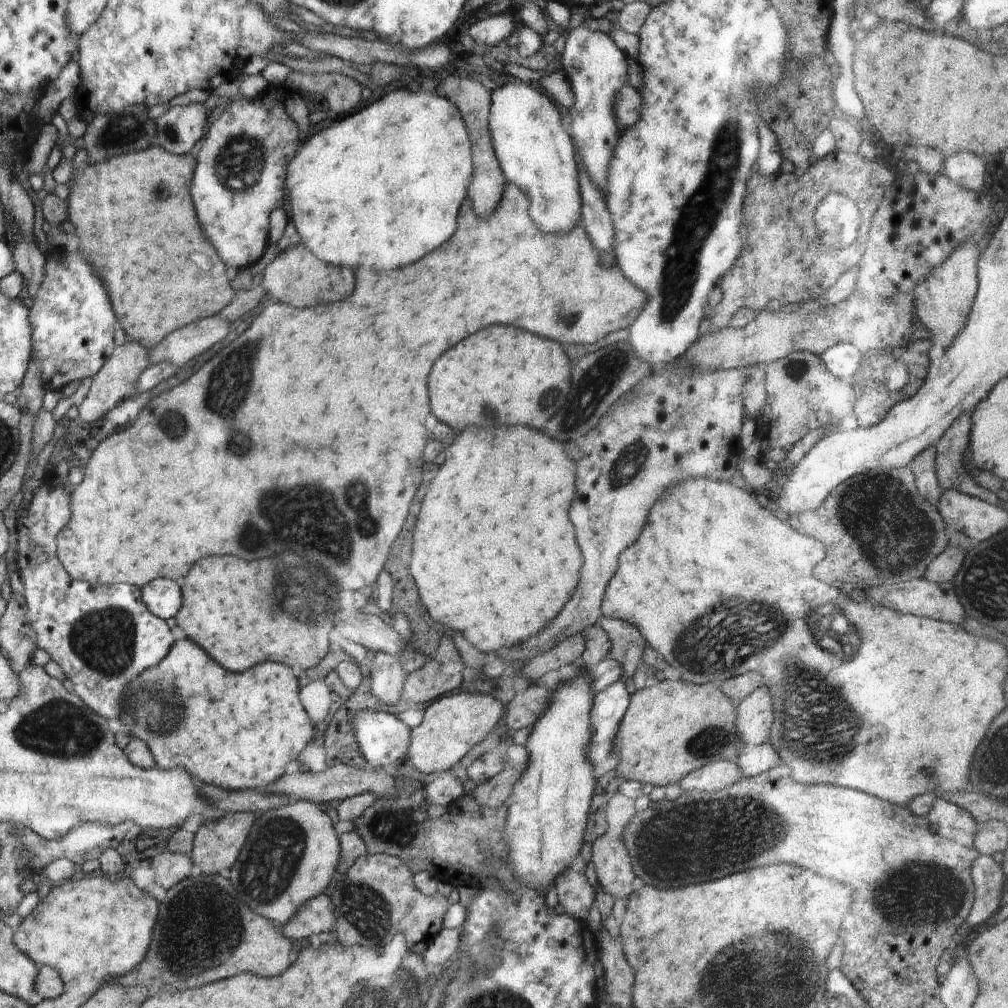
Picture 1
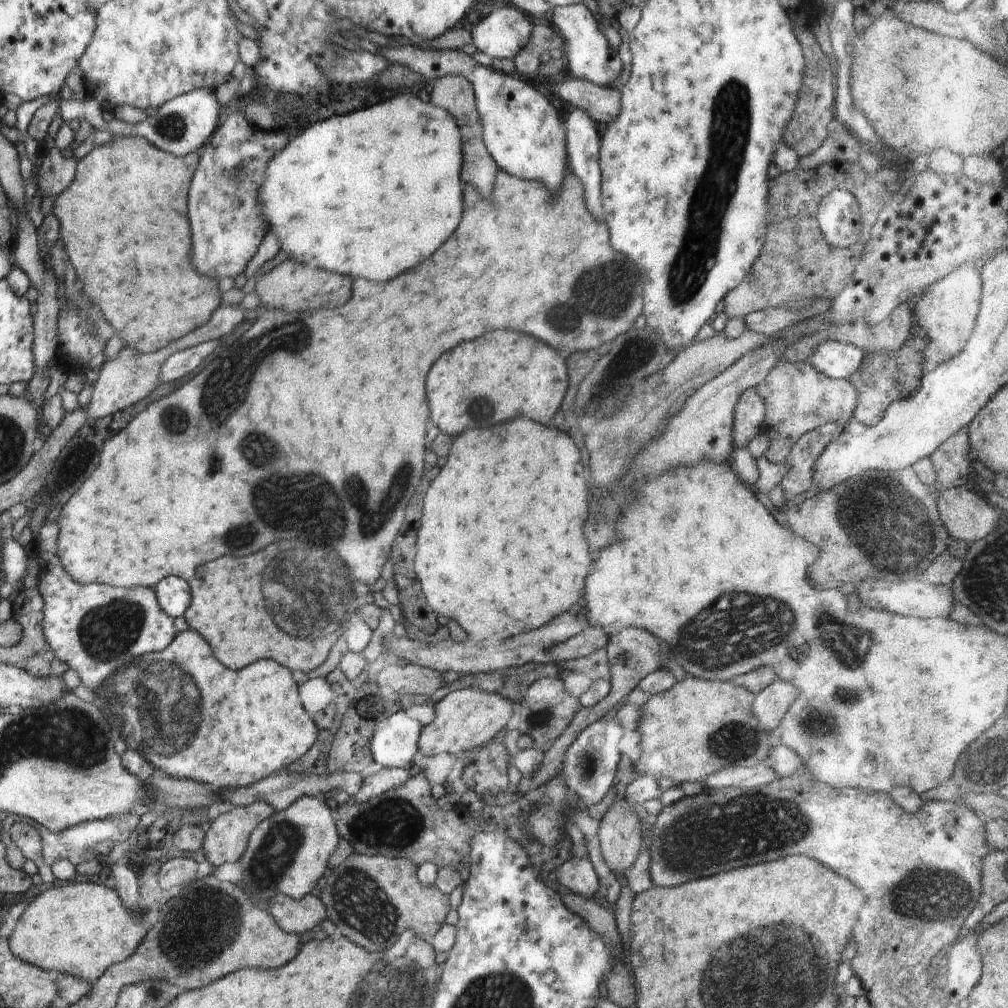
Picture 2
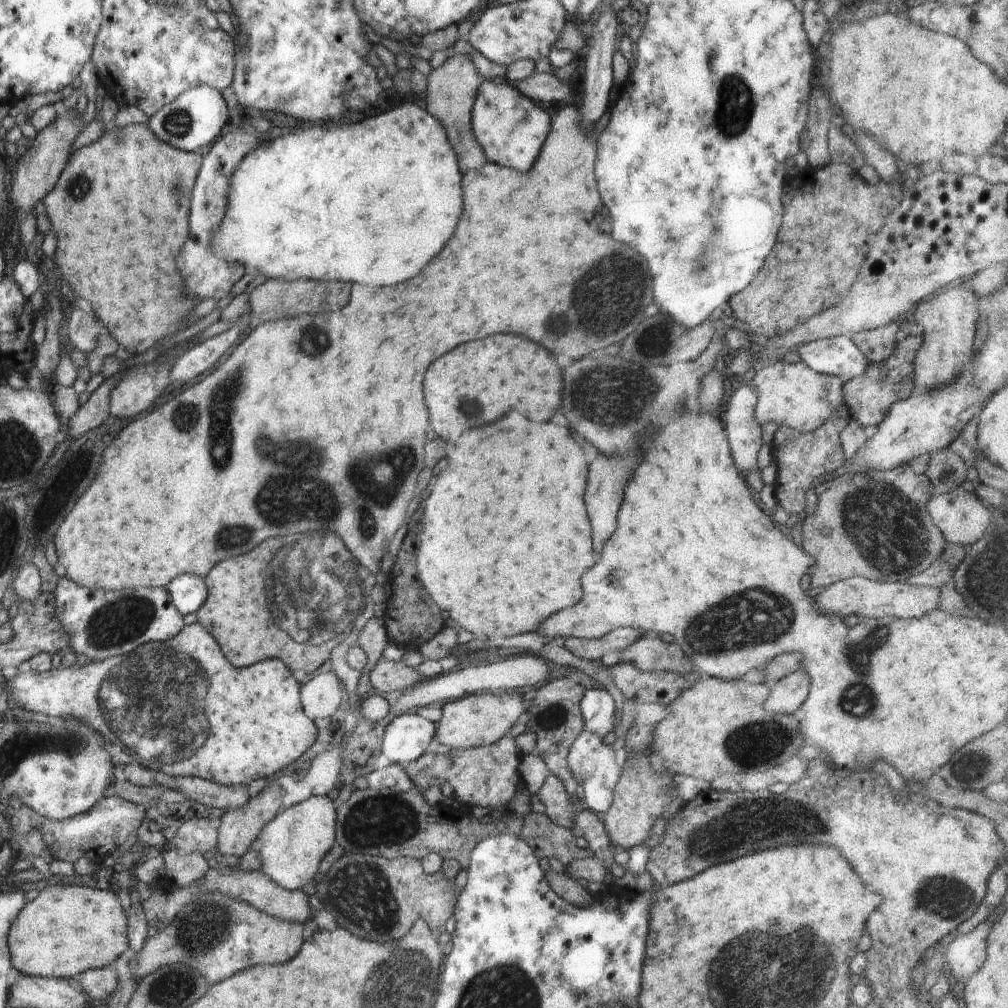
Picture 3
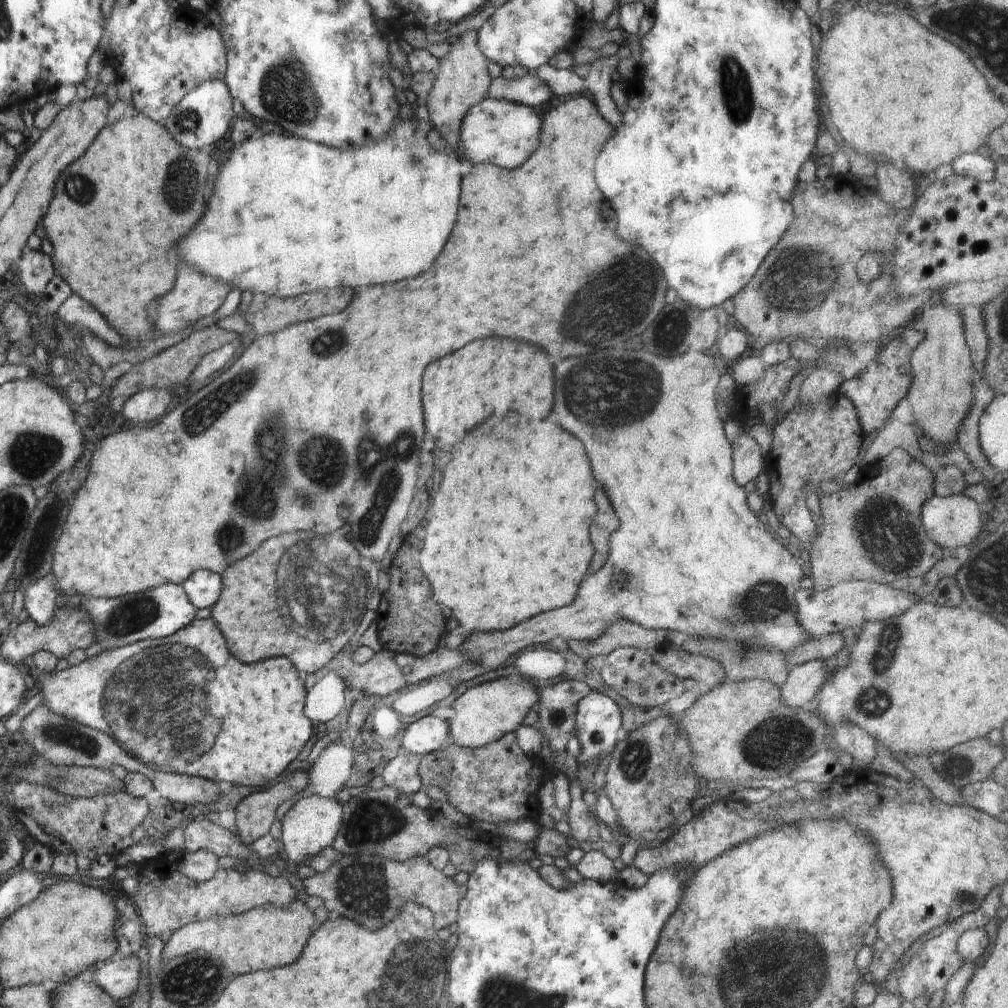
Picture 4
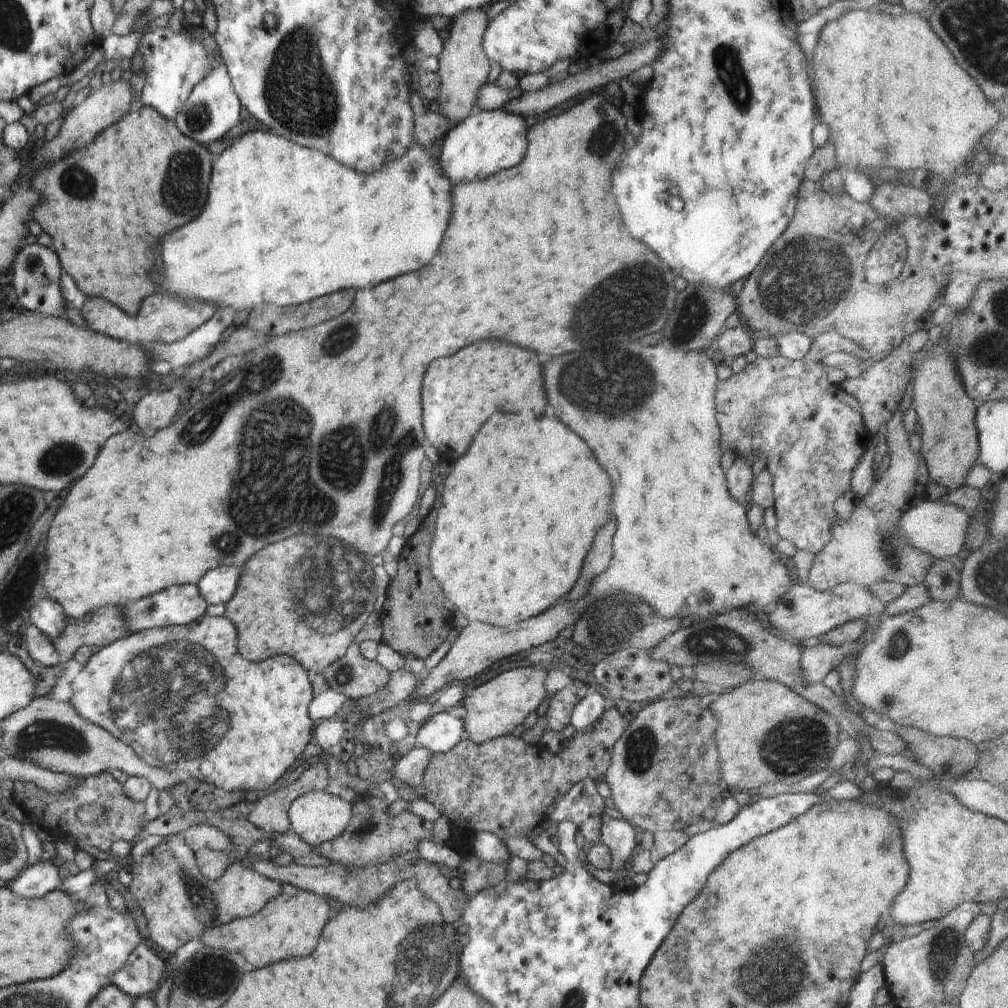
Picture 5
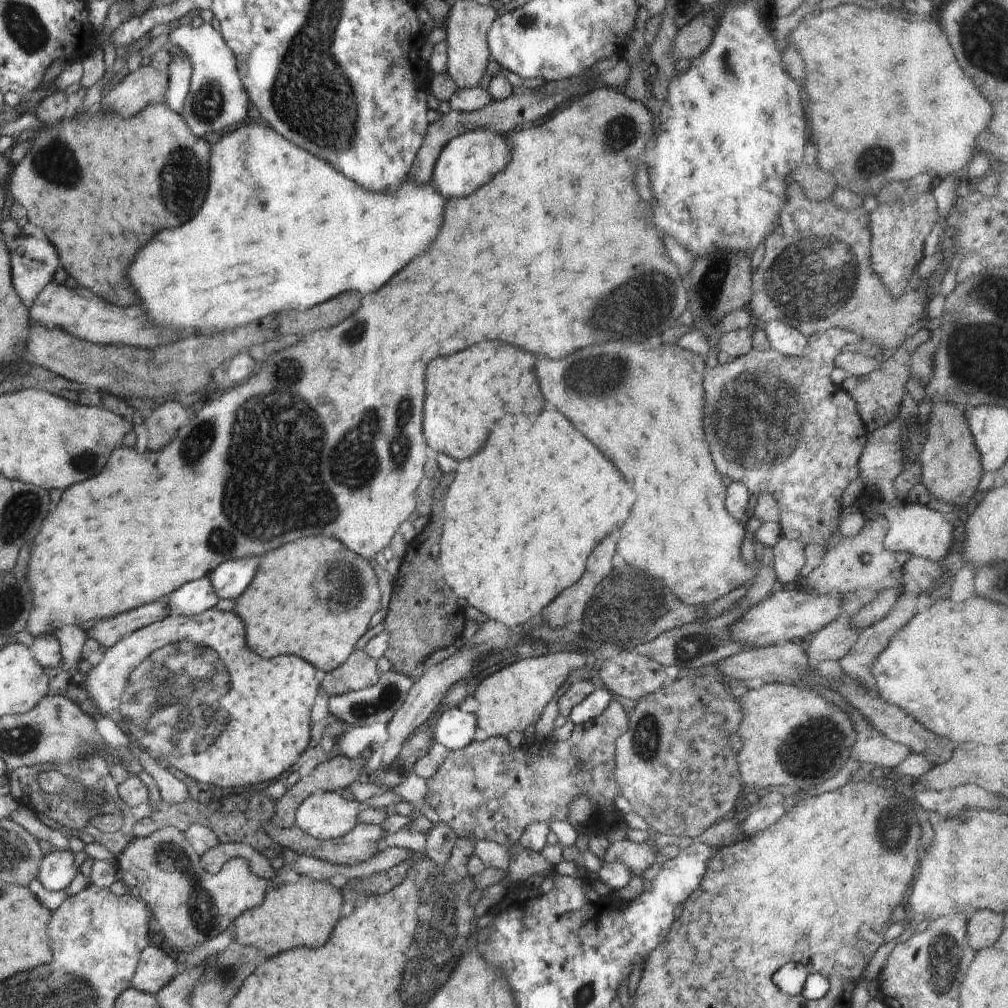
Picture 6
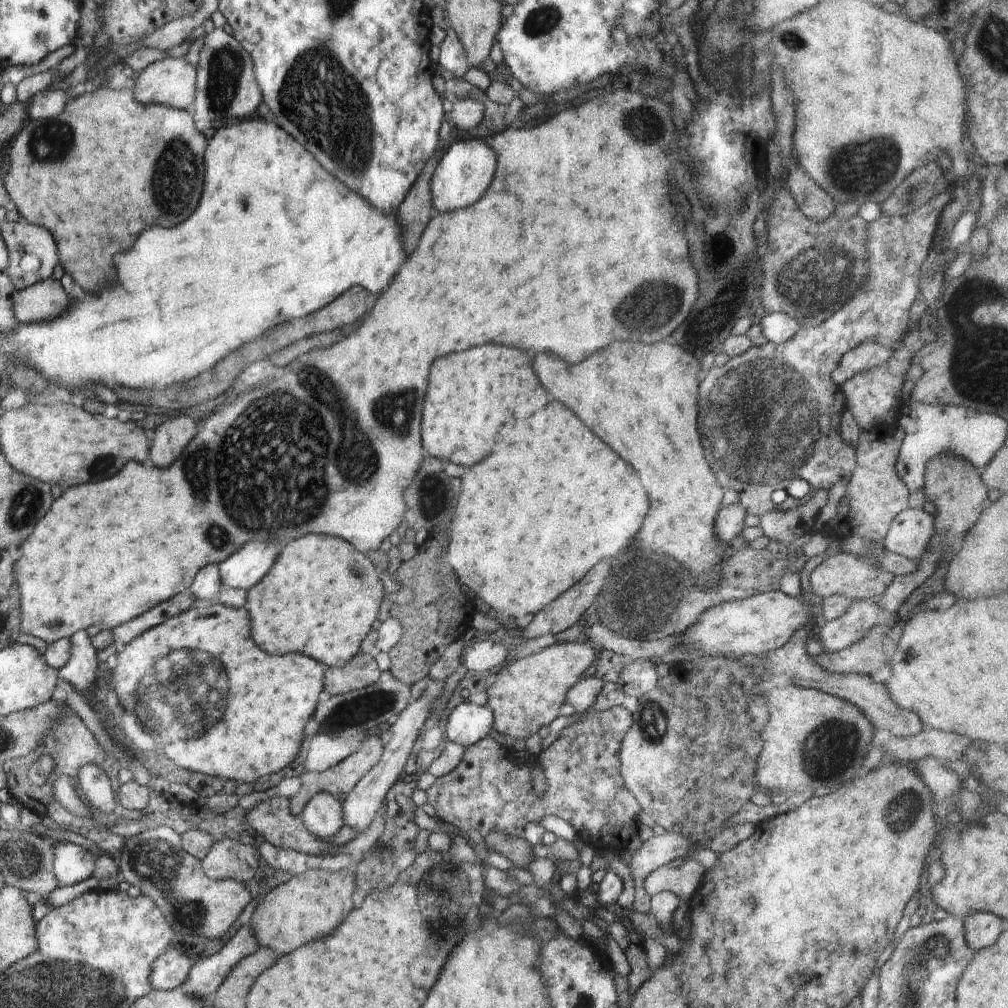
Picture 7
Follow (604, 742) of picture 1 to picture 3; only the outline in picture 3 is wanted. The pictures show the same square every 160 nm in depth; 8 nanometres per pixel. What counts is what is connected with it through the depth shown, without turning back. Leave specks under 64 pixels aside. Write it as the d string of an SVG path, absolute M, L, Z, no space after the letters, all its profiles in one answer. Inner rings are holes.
M586 729L578 735L572 743L567 756L567 763L570 772L577 778L577 783L584 790L584 808L593 814L606 812L614 800L614 789L620 778L621 767L616 763L614 751L617 746L606 746L603 738L591 733Z

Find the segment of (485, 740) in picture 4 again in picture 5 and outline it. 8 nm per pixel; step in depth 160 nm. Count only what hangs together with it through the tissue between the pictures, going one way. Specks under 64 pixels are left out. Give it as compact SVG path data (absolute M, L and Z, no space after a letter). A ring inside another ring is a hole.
M538 665L519 667L498 674L488 682L474 688L471 695L463 700L466 716L464 721L466 738L477 745L512 734L530 712L539 712L542 700L547 694L544 681L549 668Z

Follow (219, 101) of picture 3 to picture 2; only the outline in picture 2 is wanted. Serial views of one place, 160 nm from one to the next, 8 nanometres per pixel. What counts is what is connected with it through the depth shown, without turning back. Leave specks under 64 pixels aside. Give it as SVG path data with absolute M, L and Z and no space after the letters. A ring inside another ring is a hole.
M207 88L194 89L185 92L184 95L177 96L176 99L169 100L162 107L158 107L147 115L146 120L139 123L128 123L119 119L114 119L106 124L103 119L103 110L97 100L88 98L87 101L79 103L75 99L65 100L59 93L52 92L46 96L40 96L34 100L23 102L16 111L17 121L13 127L22 132L26 132L28 125L35 112L47 104L48 102L58 101L59 109L63 111L64 119L80 119L87 120L97 131L106 137L114 137L121 135L136 135L146 137L146 140L156 144L163 151L173 155L187 155L189 152L195 152L202 144L206 144L211 134L218 128L218 112L220 103L216 99L216 92L209 91Z

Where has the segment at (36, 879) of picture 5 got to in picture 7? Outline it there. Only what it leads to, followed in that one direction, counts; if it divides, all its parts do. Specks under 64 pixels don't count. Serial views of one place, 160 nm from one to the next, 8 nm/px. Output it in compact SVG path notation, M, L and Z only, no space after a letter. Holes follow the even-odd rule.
M62 842L55 844L53 853L53 871L60 886L67 887L92 877L97 856L85 847Z

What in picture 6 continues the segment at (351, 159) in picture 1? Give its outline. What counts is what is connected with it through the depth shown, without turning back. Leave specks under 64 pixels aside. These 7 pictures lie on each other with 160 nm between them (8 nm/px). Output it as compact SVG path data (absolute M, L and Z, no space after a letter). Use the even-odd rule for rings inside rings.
M252 120L247 122L242 128L236 128L224 136L220 136L219 141L212 145L212 156L210 156L210 188L208 196L205 196L204 208L190 220L190 224L184 224L182 228L176 230L166 230L150 248L142 248L142 256L138 256L138 264L130 268L130 280L134 280L134 288L138 288L138 296L142 296L142 306L146 312L150 312L150 320L160 327L179 329L185 331L191 329L196 331L196 335L210 337L214 334L228 334L238 326L246 326L250 322L259 322L268 314L282 311L307 311L313 306L322 304L344 291L360 292L362 296L368 292L380 290L396 272L400 272L414 256L418 256L422 250L428 248L432 242L434 234L438 232L444 216L445 198L430 185L417 185L413 181L402 181L393 193L371 193L362 188L358 183L350 182L344 178L340 172L336 172L328 162L304 152L300 146L288 142L282 138L278 132L268 128L266 124L252 124ZM234 218L236 218L236 232L242 238L242 242L236 246L244 246L244 250L234 250L234 238L228 238L234 230Z

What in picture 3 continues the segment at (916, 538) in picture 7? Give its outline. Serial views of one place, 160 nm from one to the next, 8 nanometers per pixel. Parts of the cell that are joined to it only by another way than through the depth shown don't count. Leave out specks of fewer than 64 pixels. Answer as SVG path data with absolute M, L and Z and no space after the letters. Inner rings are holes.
M962 487L936 494L927 509L948 545L966 546L980 540L992 515L974 492Z

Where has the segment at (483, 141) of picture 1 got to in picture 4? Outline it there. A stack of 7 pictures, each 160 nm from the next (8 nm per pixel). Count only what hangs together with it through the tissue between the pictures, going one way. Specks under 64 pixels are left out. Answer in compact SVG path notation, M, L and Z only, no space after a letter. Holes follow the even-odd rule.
M468 29L451 44L448 54L441 60L434 84L426 98L430 121L441 137L451 144L459 158L461 158L459 154L461 122L471 106L485 99L491 85L488 62L480 50L477 31Z

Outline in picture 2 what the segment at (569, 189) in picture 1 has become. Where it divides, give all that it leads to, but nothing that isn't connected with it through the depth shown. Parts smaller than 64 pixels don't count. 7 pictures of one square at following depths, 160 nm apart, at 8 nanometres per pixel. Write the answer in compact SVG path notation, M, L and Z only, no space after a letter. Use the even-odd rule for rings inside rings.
M417 46L381 48L381 54L393 63L409 66L426 79L444 75L462 75L473 86L483 141L494 162L512 176L526 180L542 180L548 190L556 192L565 179L566 139L564 122L556 108L534 87L518 76L485 67L463 52L436 51Z

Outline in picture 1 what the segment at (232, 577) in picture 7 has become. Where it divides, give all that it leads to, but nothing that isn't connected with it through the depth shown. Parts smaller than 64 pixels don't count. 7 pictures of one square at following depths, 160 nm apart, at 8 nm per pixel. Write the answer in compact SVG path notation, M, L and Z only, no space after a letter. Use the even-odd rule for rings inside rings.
M158 578L145 584L141 588L141 595L150 612L164 620L176 616L182 606L180 586L172 579Z

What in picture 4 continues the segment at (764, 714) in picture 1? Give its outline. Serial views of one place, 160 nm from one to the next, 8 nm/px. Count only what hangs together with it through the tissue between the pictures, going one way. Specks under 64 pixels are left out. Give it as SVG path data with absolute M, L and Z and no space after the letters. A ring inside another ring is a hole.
M820 659L792 666L785 683L780 687L783 703L792 708L813 706L829 676L826 664Z

